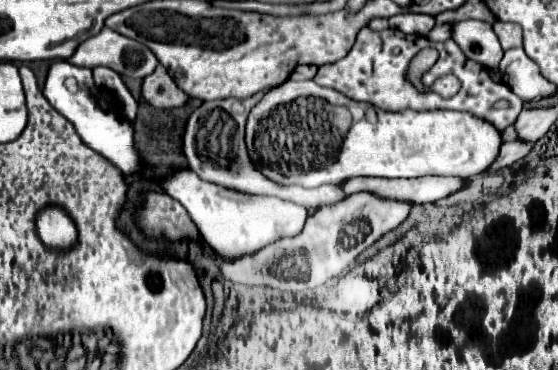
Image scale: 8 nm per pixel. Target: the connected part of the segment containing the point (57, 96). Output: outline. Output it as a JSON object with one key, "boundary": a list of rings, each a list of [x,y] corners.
{"boundary":[[[66,60],[52,62],[46,78],[46,100],[62,114],[66,116],[78,136],[96,152],[100,152],[104,158],[108,158],[112,164],[116,164],[124,174],[134,174],[140,168],[140,158],[132,142],[132,124],[124,116],[116,116],[114,112],[104,112],[96,106],[94,98],[94,80],[90,68],[72,66]]]}

